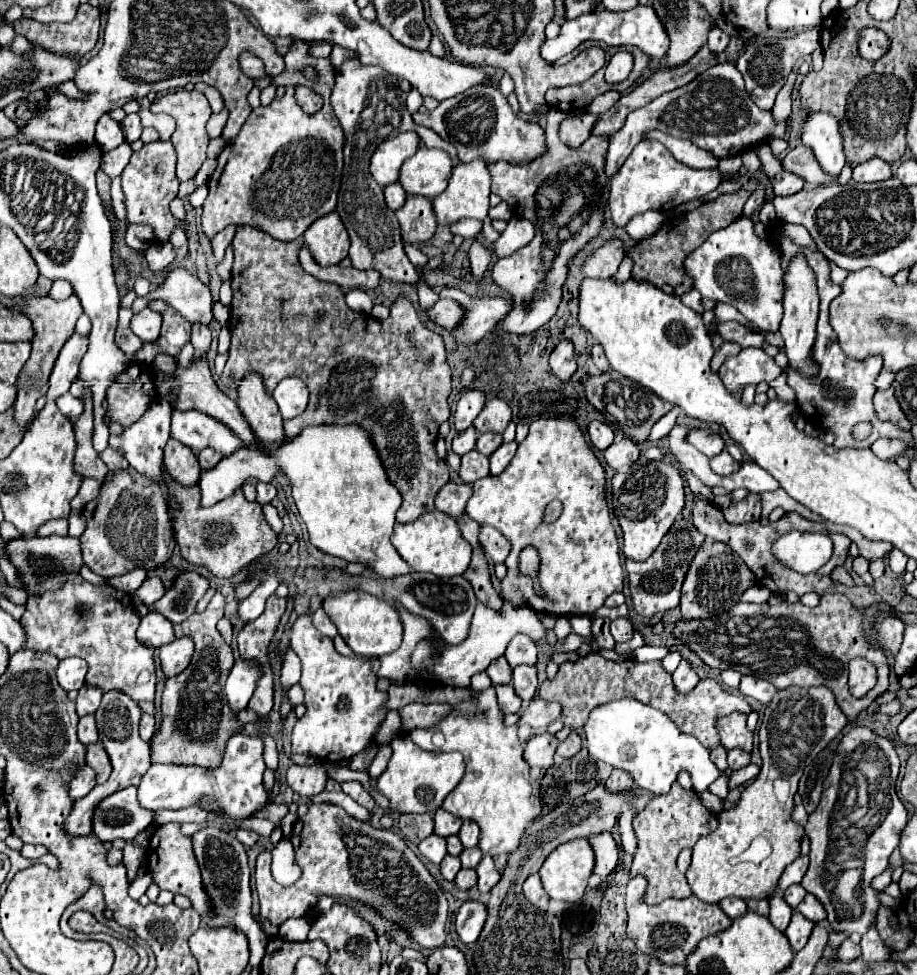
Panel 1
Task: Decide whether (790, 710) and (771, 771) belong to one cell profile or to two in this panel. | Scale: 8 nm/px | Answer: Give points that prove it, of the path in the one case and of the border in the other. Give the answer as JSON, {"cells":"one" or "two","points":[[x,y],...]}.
{"cells":"one","points":[[777,741]]}

